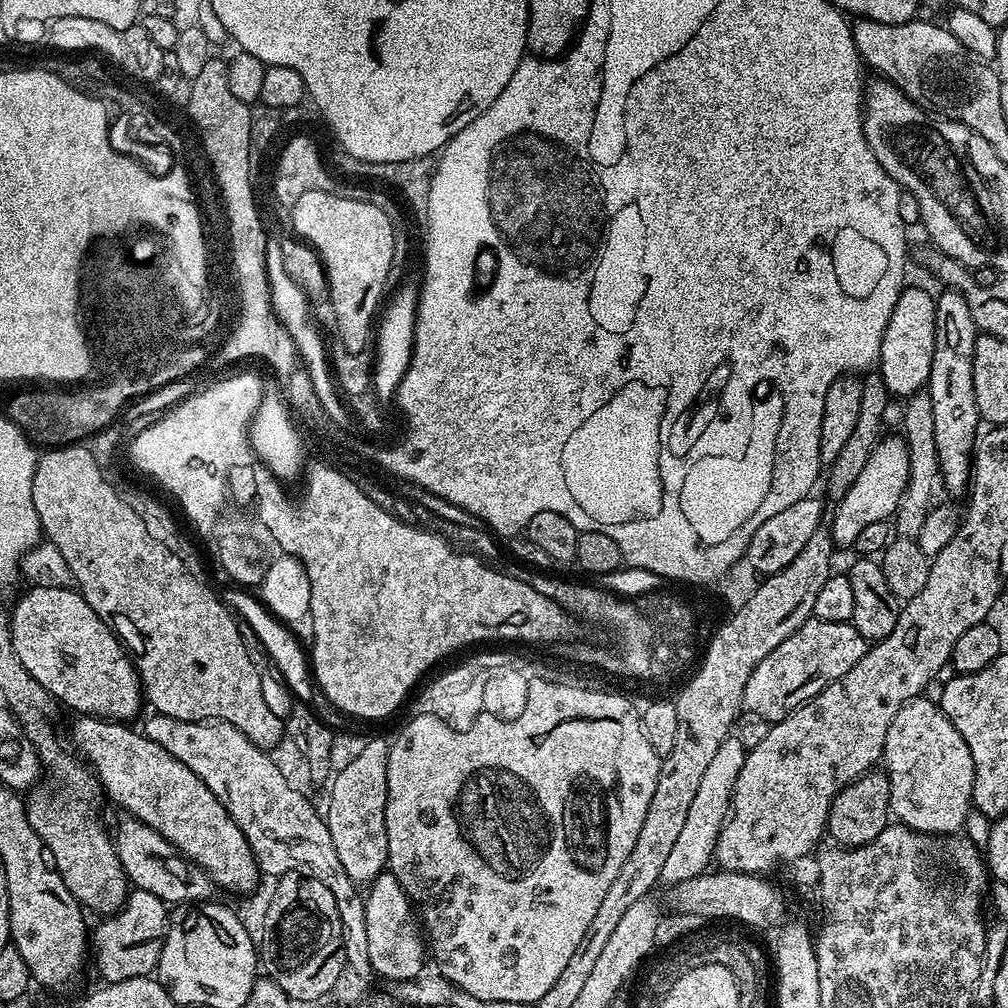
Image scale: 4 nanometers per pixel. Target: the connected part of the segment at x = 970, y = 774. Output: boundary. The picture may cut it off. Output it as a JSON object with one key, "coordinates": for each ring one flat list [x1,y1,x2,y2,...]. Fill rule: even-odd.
{"coordinates":[[919,696,904,704,902,710,894,716,894,720,891,722,889,730,887,730,882,760,885,769,887,770,886,775,888,781,891,783,890,798,888,800,889,811,899,823,902,823,917,832,928,832,932,835,955,835,962,830,960,828,965,824,969,812,970,814,972,812,972,792,974,780,973,758,970,755,969,746,966,745,966,740,962,738,957,728,953,726,953,723,950,722,948,718,946,718,944,712,941,711,939,705,933,699,930,701,926,699,926,696]]}

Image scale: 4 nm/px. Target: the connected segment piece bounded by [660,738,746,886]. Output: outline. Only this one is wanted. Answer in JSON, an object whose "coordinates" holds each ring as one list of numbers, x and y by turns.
{"coordinates":[[729,738,718,746,718,754,710,758,710,766,706,766,706,774,702,774,702,786,698,786,698,794,694,794,694,803,690,805,690,810,686,814,686,823,678,833,678,839,666,857,665,864,662,865,661,885,681,884,709,871,716,855,720,828,730,811,734,782,738,778,738,770,742,770,745,755,746,749,742,742,738,738]]}

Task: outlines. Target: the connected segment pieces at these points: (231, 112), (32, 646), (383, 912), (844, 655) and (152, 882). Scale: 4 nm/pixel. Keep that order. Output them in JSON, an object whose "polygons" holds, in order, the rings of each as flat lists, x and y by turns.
{"polygons":[[[213,58,206,67,191,80,190,102,186,107,186,116,195,116,204,129,208,152,216,167,224,196,228,196,228,212,232,212,232,236,236,236,236,267,241,271,242,291,244,292,244,312,240,329,230,328,218,348,218,356,224,360,265,360,274,372,288,368,291,372,298,367,298,357,294,338,290,338,282,322,274,314,270,302,270,282,266,272,266,242,269,233,264,233,261,213,252,208,248,191,248,113,249,105,244,104,230,91,228,66,222,59]],[[75,587,71,588,33,588,11,609,12,645,22,658,22,666,34,674,53,700,73,708,73,713,81,716,99,716,101,720,117,722,131,721,131,716,140,712,142,689,136,667,115,632,94,614,92,607,85,602]],[[389,872,379,874,377,879,373,880,366,892,366,926,368,928,368,954,370,962,373,964,373,970,377,977,385,976,388,982,400,980,410,980,421,975,425,971,424,956,426,960,426,942,419,924,414,906,402,890,401,884]],[[815,618,808,620,801,628,794,630,794,634,790,634,790,638,782,642,782,646,774,646,774,650,770,650,770,654,766,654,766,658,762,658,758,666,754,666,754,674,750,674,750,682,746,682,743,711,769,722,784,720,795,708,800,708,808,700,812,700,823,688,849,672,866,655,869,647,869,641,865,640,862,634,858,634,851,622,839,624,822,622]],[[121,811,119,815,116,829,113,827,110,835,122,862,122,870,135,891,154,894,154,898,162,898,169,906,195,906,213,899,214,885,204,869,193,866,173,844,158,834,158,830,146,826,128,812]]]}

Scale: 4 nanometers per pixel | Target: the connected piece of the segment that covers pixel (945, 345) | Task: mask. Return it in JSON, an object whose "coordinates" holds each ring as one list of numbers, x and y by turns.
{"coordinates":[[955,290,939,293,936,296,934,362,930,362,926,389,934,408,939,483,942,488,944,484,945,490,952,496,963,497,969,491,972,457,982,428,978,402,974,398,974,346,977,335,978,329,974,318,970,318,970,306,964,295]]}

